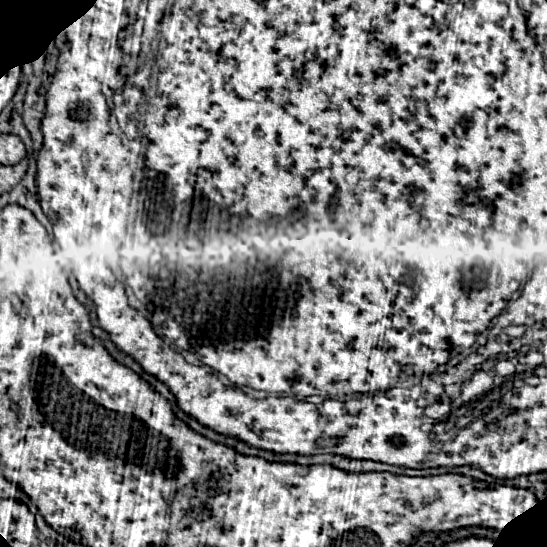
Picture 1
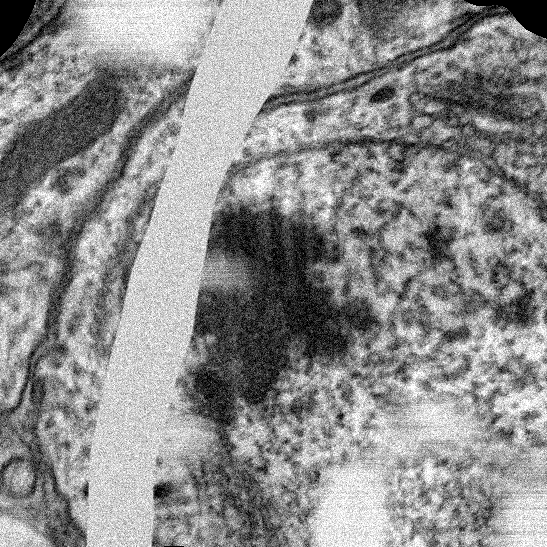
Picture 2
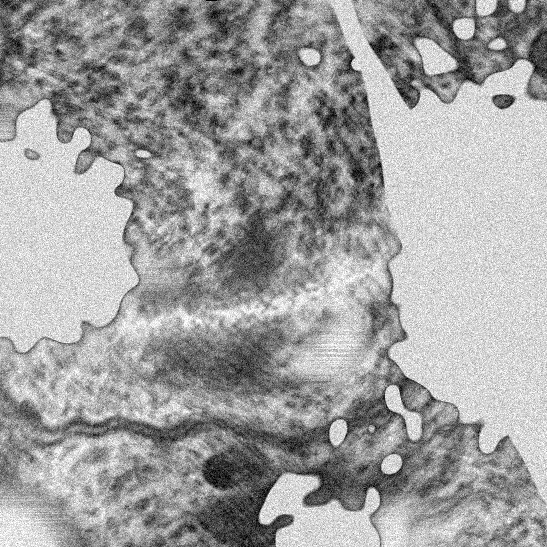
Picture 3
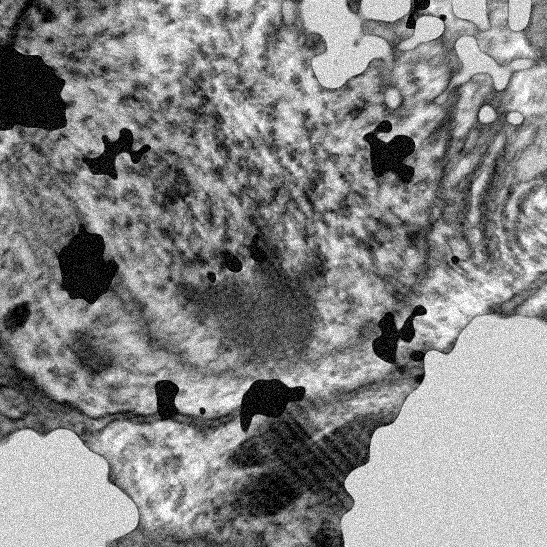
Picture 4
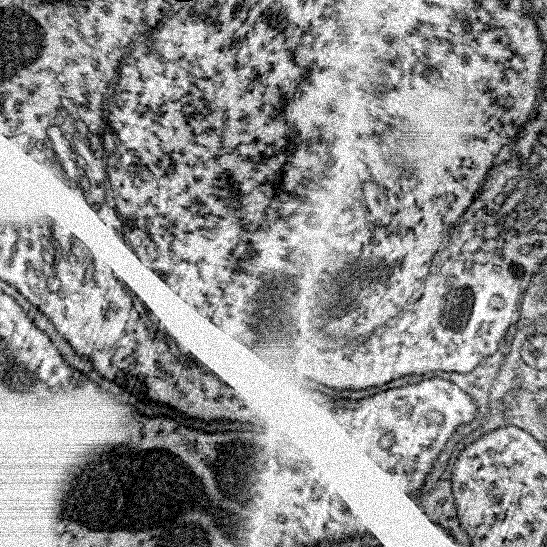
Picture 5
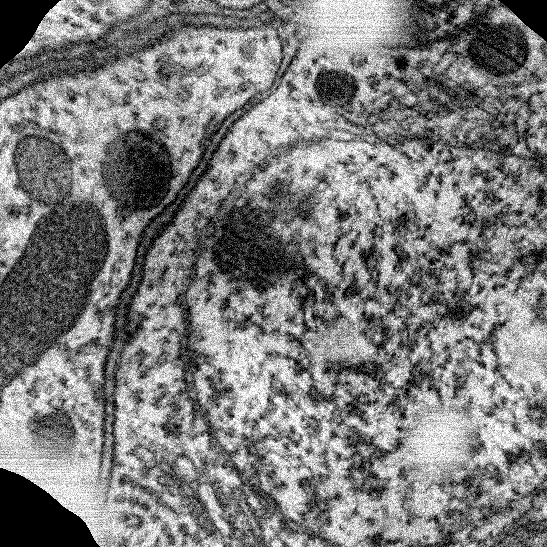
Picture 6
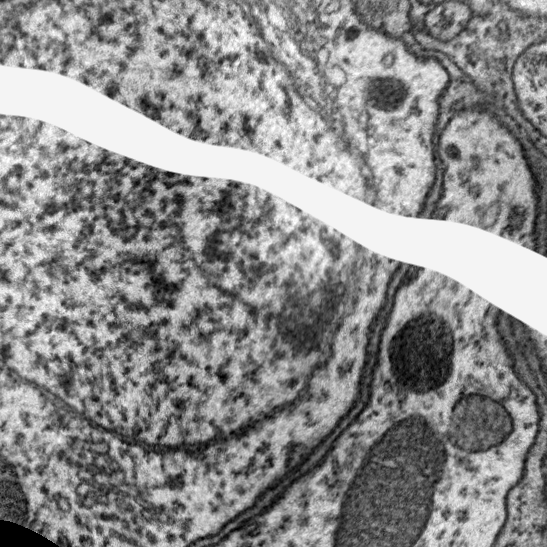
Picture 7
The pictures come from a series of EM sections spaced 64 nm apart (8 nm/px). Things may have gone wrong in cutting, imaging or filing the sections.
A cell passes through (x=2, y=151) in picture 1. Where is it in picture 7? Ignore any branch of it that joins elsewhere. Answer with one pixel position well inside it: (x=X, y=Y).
(x=447, y=19)

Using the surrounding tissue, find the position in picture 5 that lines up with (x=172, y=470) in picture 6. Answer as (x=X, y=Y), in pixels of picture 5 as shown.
(x=56, y=233)

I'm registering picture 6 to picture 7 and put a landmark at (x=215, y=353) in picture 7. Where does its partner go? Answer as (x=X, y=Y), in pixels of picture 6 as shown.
(x=266, y=347)

